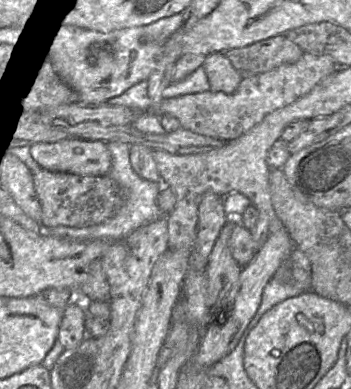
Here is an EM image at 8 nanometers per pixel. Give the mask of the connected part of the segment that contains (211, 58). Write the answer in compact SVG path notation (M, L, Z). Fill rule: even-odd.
M222 52L206 55L202 67L207 74L210 90L214 92L231 94L243 79Z

